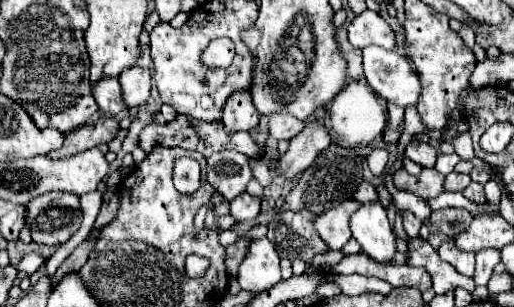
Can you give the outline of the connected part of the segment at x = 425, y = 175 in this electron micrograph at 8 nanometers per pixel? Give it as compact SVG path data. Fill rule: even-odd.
M400 168L400 170L394 172L392 180L394 180L394 186L398 190L406 190L406 192L412 192L412 194L424 198L424 200L430 200L430 198L436 198L438 194L444 192L444 180L446 180L446 176L440 174L440 172L436 172L434 168L432 170L424 168L416 176L412 176L404 168Z

